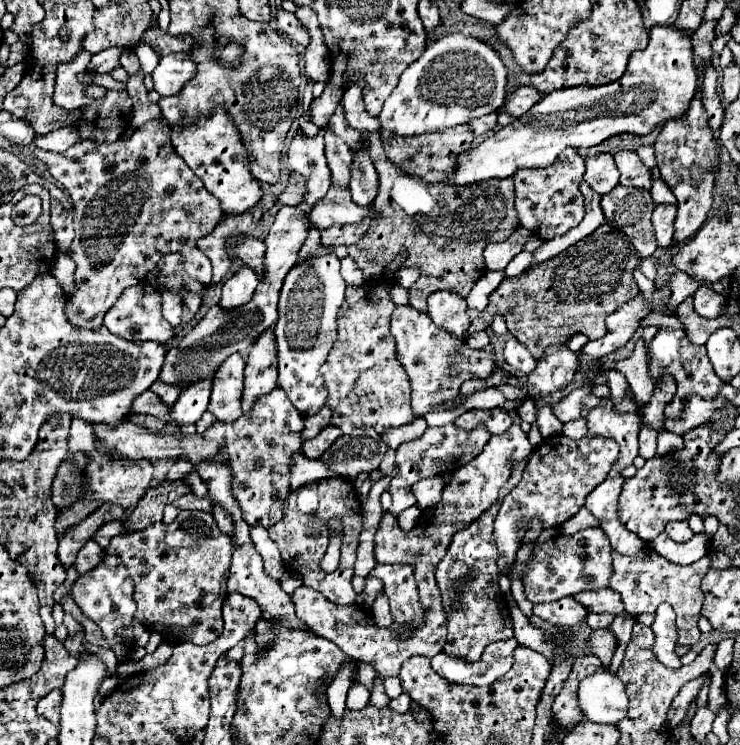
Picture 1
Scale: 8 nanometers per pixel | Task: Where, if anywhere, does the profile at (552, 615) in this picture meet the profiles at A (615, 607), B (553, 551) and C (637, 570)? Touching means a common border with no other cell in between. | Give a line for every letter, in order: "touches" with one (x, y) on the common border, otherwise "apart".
A: touches (580, 602)
B: touches (555, 600)
C: apart

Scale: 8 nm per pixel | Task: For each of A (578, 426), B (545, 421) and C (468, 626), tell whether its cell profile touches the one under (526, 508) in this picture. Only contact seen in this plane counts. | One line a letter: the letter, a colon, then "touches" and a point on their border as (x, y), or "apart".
A: touches (572, 439)
B: touches (552, 437)
C: touches (496, 515)

